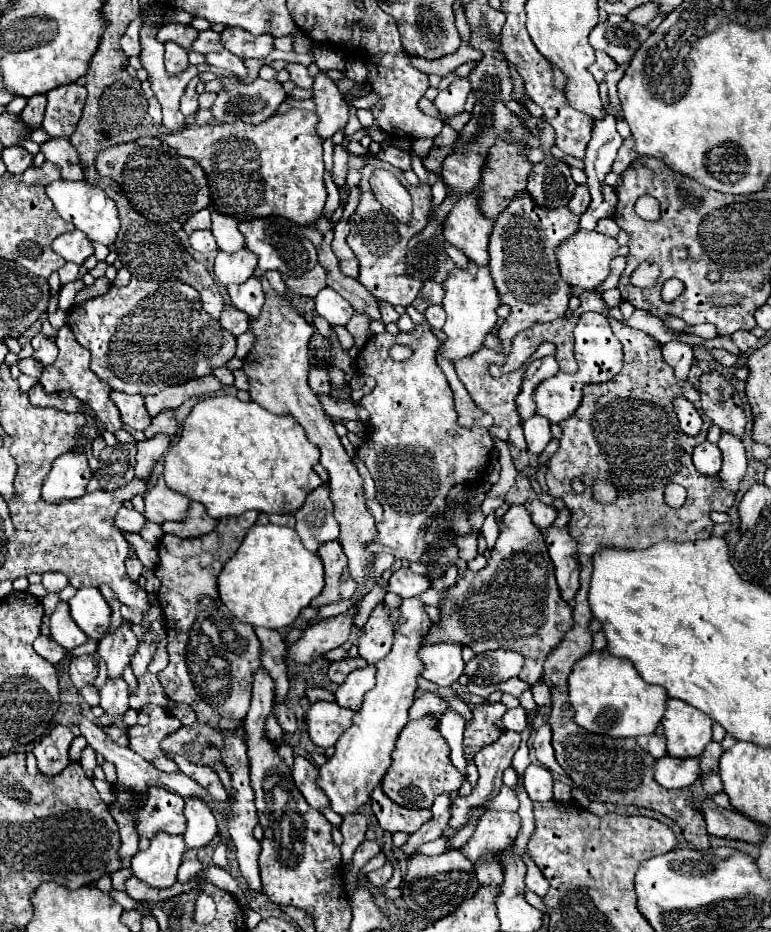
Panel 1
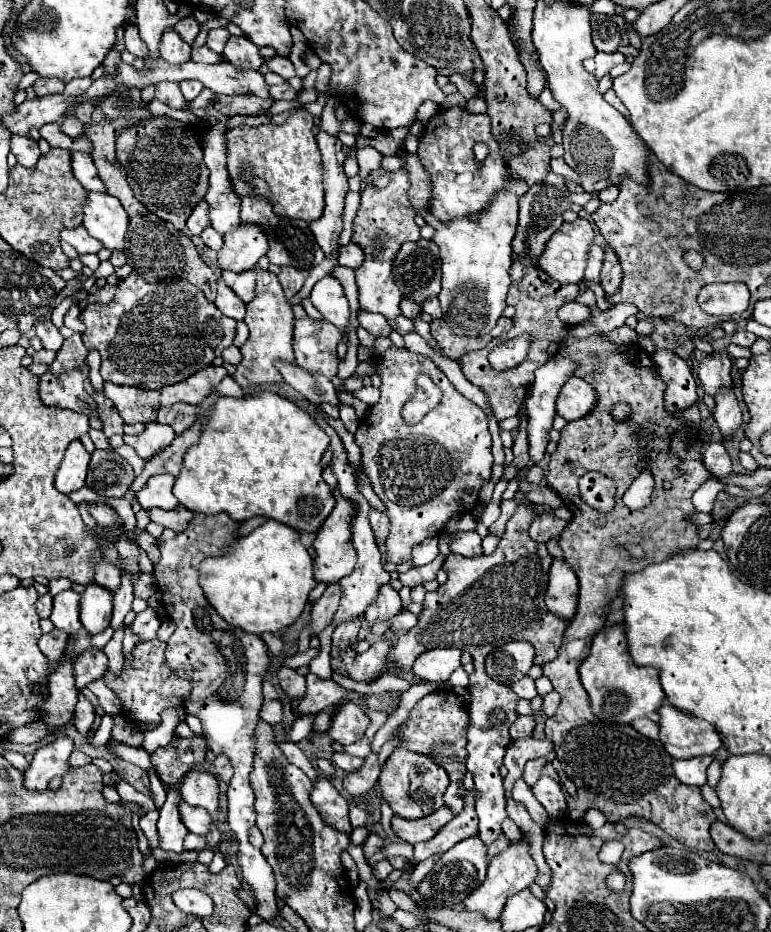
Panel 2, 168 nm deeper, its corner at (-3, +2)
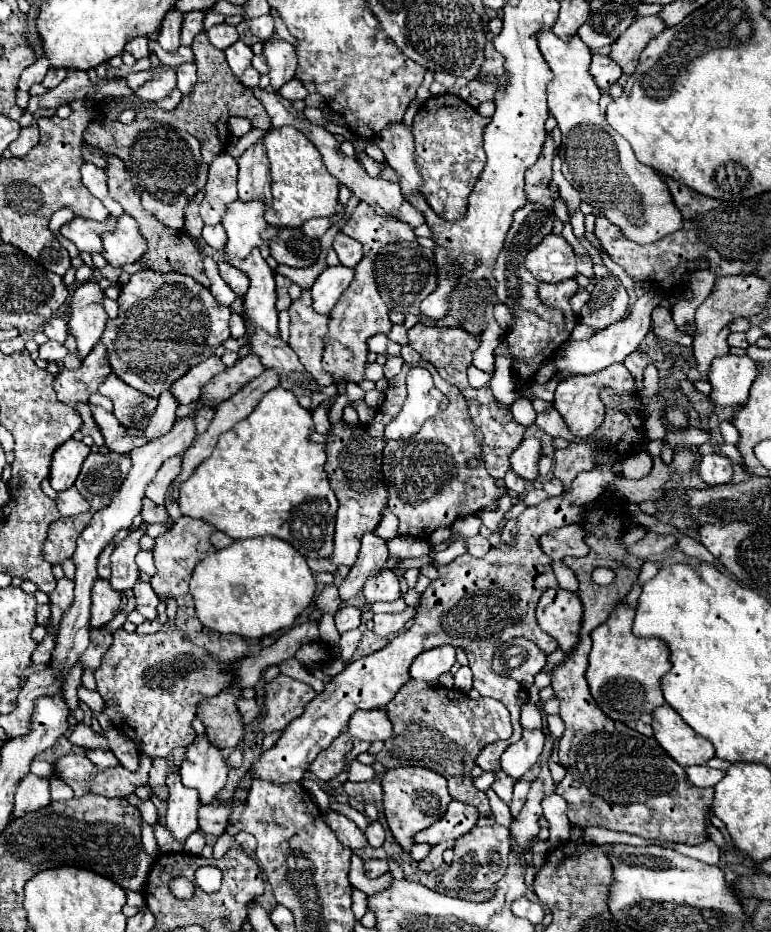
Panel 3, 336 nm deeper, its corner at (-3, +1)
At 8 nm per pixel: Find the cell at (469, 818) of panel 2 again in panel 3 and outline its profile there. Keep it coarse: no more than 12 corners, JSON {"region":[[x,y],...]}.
{"region":[[443,841],[431,847],[429,855],[419,861],[419,869],[431,873],[443,863],[443,851],[455,841]]}

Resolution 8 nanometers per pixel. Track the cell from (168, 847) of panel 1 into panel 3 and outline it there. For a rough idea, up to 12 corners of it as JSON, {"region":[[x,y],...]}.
{"region":[[167,777],[165,827],[179,843],[197,831],[201,801],[181,785]]}

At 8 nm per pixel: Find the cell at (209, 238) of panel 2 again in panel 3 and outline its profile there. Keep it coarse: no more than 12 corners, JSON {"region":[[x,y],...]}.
{"region":[[221,225],[205,227],[203,239],[217,251],[227,243],[225,229]]}

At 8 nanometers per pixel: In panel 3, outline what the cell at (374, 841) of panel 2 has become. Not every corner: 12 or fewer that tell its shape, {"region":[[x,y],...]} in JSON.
{"region":[[379,821],[369,823],[365,831],[371,847],[381,847],[385,829]]}

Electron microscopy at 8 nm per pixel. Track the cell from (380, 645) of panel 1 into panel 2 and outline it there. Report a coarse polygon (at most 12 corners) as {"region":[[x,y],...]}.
{"region":[[391,584],[379,588],[377,598],[365,610],[369,626],[389,622],[401,612],[399,592]]}

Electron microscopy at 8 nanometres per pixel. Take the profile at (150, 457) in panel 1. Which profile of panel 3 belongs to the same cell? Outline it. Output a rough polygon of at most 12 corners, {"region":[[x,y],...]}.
{"region":[[161,393],[159,407],[149,419],[145,437],[149,441],[169,433],[177,415],[173,395]]}

